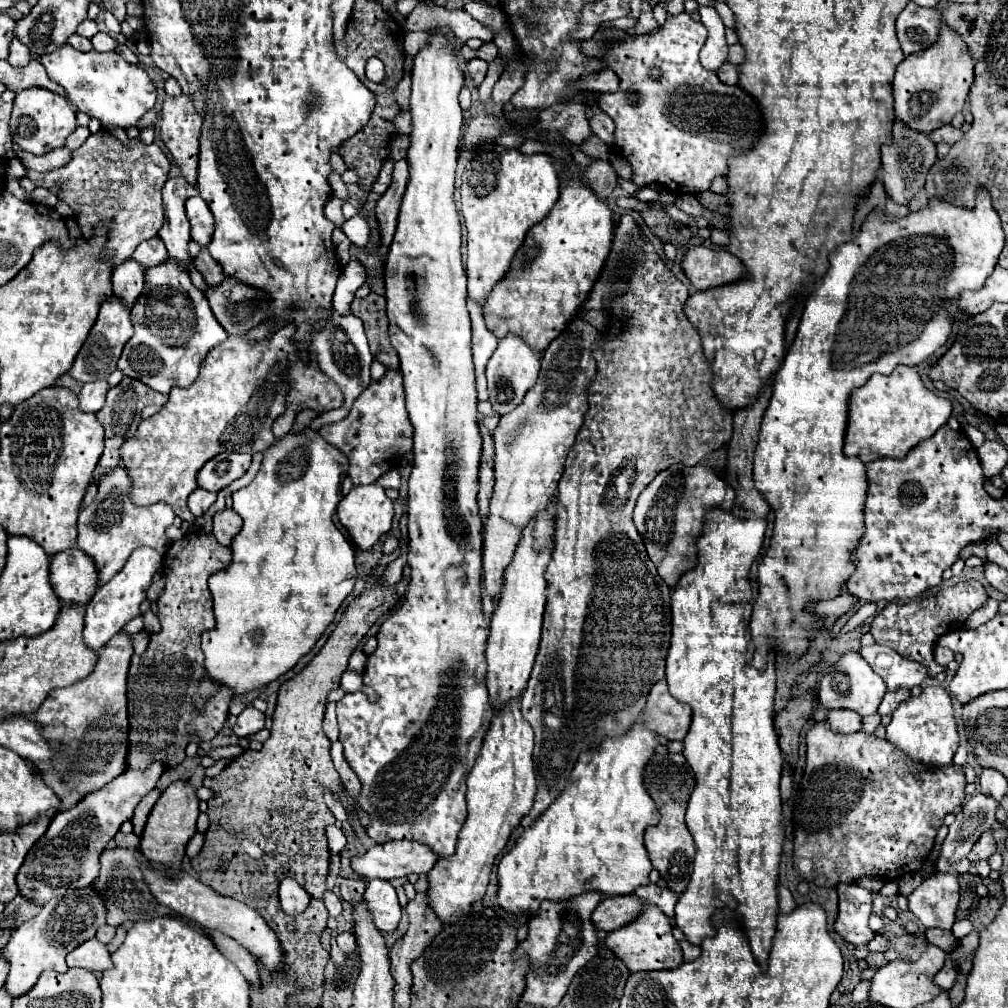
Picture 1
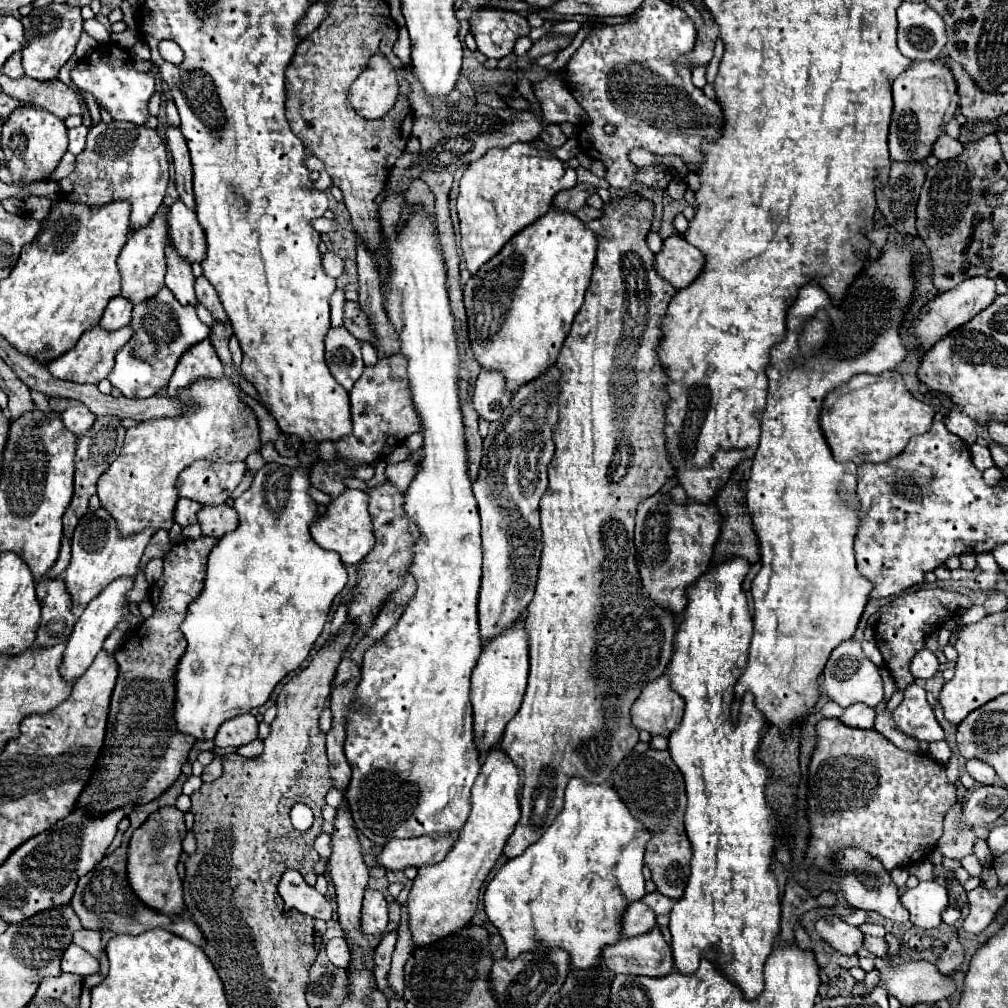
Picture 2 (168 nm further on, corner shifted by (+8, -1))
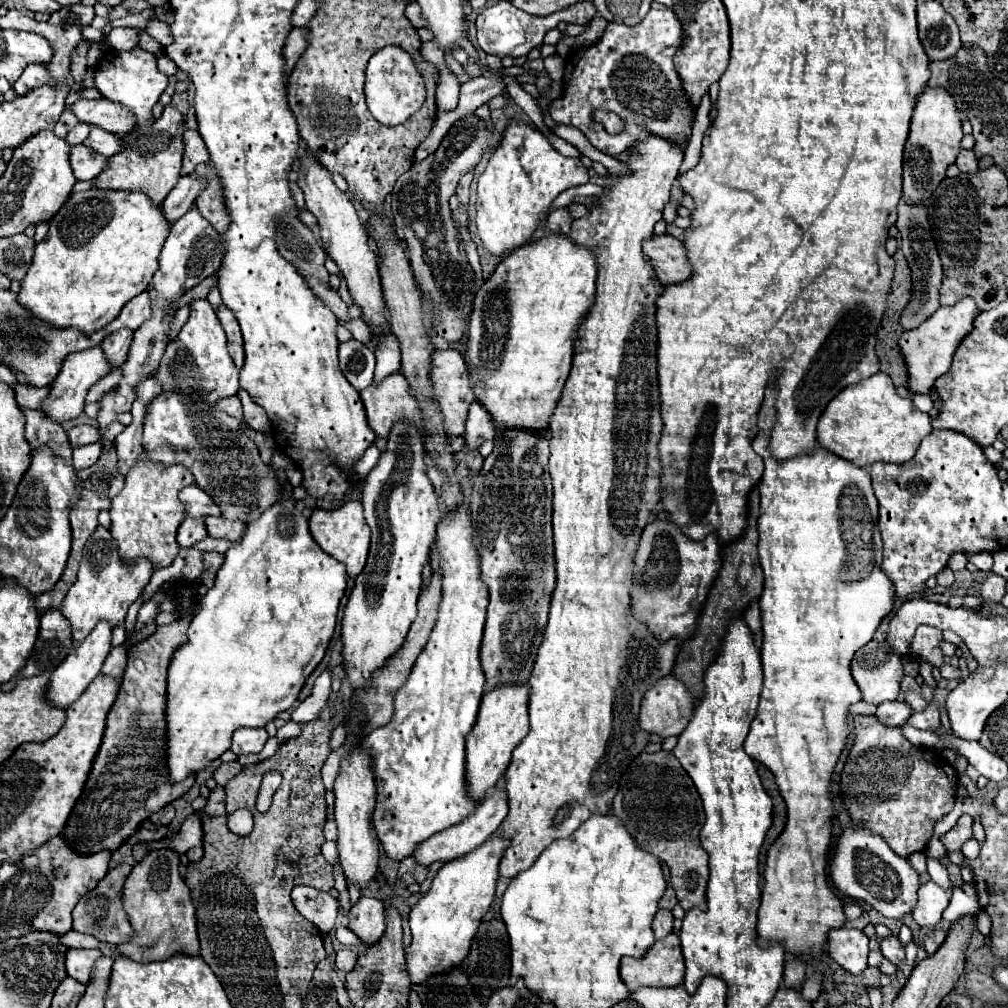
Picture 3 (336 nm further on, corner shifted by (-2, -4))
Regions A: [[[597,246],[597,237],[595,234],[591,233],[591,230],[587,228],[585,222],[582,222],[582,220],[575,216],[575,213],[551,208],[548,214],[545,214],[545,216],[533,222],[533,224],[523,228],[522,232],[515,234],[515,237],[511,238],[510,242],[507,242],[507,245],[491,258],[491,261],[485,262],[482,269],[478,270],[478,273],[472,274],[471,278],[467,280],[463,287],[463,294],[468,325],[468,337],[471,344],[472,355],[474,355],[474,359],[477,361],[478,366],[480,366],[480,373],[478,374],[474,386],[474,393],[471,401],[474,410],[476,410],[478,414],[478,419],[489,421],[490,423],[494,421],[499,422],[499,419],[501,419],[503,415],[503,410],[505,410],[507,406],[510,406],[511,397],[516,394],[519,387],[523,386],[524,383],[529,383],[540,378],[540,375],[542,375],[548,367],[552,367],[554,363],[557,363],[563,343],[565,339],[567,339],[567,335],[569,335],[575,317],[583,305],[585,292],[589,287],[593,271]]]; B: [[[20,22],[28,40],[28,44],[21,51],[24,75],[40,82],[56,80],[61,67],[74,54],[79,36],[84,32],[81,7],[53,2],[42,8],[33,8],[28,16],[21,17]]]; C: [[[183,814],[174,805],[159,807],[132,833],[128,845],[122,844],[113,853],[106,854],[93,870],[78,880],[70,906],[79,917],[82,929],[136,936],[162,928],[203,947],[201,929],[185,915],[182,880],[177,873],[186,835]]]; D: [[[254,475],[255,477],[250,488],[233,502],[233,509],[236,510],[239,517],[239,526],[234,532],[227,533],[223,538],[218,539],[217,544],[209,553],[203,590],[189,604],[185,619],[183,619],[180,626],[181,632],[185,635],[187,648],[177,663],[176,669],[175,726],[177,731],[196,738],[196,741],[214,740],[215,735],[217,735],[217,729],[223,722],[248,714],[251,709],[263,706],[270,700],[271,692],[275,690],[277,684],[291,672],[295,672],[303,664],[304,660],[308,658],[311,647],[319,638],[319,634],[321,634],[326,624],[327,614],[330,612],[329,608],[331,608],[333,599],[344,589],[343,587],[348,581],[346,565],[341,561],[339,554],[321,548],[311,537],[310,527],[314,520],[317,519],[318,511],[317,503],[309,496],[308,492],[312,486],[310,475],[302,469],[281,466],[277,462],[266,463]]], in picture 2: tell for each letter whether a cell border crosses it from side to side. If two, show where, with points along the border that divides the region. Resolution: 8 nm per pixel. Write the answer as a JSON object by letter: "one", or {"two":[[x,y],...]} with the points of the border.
{"A":{"two":[[480,369],[498,370],[505,379],[505,387],[512,394]]},"B":"one","C":{"two":[[128,845],[126,847],[126,878],[133,893],[152,909],[166,914],[185,915]]},"D":"one"}

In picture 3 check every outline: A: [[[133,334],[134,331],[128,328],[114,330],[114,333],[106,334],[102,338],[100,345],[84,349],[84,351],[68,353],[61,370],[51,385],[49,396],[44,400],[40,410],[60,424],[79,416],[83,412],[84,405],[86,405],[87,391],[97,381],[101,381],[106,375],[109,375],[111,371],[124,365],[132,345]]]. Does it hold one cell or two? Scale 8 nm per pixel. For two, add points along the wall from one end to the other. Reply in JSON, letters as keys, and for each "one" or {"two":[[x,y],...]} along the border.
{"A":{"two":[[100,345],[100,348],[111,362],[113,369]]}}

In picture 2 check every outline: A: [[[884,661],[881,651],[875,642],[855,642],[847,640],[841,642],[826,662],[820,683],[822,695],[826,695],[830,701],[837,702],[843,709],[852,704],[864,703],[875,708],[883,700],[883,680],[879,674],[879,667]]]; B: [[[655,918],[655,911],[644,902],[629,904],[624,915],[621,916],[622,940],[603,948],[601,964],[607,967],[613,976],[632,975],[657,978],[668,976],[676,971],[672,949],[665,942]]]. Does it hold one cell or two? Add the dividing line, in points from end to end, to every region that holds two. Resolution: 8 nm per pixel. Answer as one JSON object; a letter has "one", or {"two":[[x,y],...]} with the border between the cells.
{"A":{"two":[[860,643],[862,652],[878,667]]},"B":{"two":[[655,924],[646,933],[623,937]]}}

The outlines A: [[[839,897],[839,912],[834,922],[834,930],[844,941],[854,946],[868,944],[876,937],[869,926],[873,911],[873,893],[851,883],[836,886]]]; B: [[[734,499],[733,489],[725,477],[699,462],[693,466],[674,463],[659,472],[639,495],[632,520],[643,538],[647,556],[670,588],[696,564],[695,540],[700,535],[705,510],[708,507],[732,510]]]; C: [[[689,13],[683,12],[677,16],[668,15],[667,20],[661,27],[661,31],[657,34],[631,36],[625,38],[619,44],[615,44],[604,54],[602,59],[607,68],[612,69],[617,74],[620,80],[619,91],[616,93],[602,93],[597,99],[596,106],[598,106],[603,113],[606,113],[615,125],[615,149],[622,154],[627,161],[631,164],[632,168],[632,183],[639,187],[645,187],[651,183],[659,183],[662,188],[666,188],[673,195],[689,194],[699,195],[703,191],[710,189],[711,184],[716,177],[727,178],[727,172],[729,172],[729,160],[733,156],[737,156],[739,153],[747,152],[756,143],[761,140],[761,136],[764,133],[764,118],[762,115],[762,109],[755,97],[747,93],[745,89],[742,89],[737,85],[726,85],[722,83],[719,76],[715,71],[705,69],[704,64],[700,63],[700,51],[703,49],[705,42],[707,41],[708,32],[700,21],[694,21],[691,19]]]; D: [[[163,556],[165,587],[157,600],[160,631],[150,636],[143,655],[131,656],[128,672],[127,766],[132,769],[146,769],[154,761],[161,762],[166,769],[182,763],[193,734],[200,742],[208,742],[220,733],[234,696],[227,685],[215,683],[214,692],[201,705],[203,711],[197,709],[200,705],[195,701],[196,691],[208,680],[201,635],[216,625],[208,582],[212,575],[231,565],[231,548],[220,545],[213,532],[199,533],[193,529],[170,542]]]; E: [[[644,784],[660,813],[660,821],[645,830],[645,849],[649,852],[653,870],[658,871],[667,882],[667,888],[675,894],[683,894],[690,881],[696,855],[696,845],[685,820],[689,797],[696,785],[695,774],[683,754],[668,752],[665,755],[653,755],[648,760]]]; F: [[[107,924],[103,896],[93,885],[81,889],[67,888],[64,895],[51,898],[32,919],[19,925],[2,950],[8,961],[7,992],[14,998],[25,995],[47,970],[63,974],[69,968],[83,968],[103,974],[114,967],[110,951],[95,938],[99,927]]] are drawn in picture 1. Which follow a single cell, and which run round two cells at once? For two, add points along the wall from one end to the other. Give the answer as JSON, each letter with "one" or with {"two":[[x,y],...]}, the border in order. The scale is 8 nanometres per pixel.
{"A":"one","B":"one","C":"one","D":"one","E":"one","F":{"two":[[94,938],[84,940],[65,957],[66,964],[69,967]]}}

